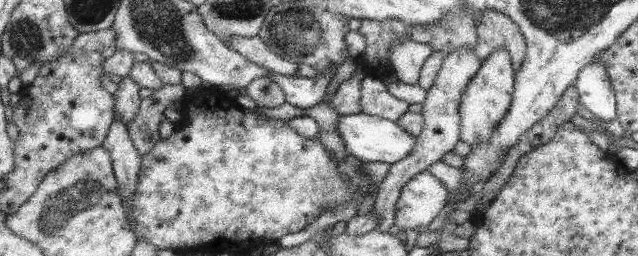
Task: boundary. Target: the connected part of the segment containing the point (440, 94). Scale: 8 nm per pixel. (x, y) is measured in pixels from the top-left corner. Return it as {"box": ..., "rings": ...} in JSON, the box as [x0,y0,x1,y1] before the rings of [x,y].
{"box":[373,48,481,232],"rings":[[[461,48],[450,53],[445,58],[436,81],[427,90],[426,100],[423,102],[421,115],[423,116],[423,127],[420,134],[415,138],[413,149],[408,156],[401,161],[394,162],[386,177],[377,186],[377,199],[373,208],[378,218],[378,229],[380,232],[388,232],[395,224],[395,204],[400,198],[402,189],[414,176],[427,170],[435,162],[442,160],[446,152],[452,152],[454,146],[461,140],[461,96],[470,79],[480,70],[481,59],[470,49]]]}

